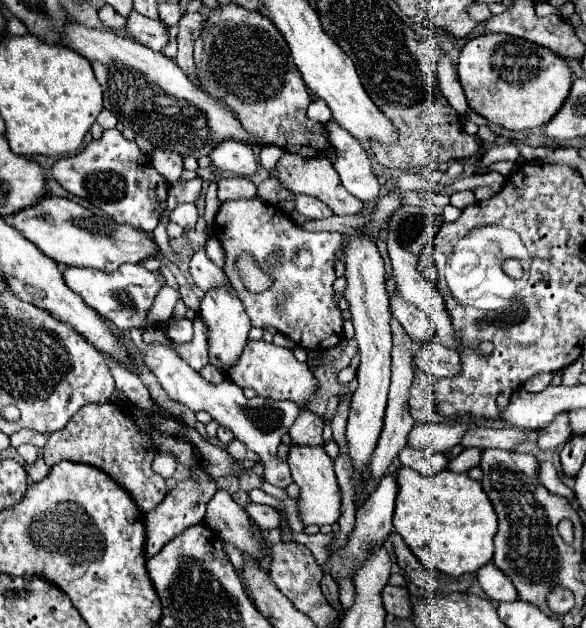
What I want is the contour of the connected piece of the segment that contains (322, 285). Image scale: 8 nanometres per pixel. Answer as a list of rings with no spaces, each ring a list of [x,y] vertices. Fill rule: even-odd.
[[[230,200],[230,202],[224,202],[216,214],[214,232],[216,232],[216,238],[220,240],[220,244],[226,252],[224,272],[230,276],[240,300],[244,302],[246,312],[252,320],[252,326],[280,332],[286,338],[290,338],[292,342],[296,342],[300,348],[314,350],[314,352],[328,350],[328,348],[338,346],[342,342],[342,316],[340,316],[340,310],[334,306],[334,288],[332,288],[332,282],[336,280],[332,264],[336,260],[336,252],[342,248],[342,242],[344,242],[342,234],[338,234],[338,232],[304,232],[304,230],[294,226],[294,222],[290,220],[290,216],[284,210],[278,210],[276,206],[270,206],[262,200]],[[272,250],[282,250],[286,256],[286,262],[276,270],[268,270],[264,266],[264,258]],[[240,254],[250,254],[254,258],[254,262],[262,270],[266,270],[266,274],[272,276],[272,286],[268,290],[250,292],[244,286],[244,282],[240,280],[238,268],[236,268],[236,260]],[[276,304],[280,304],[284,308],[282,314],[276,312]]]

